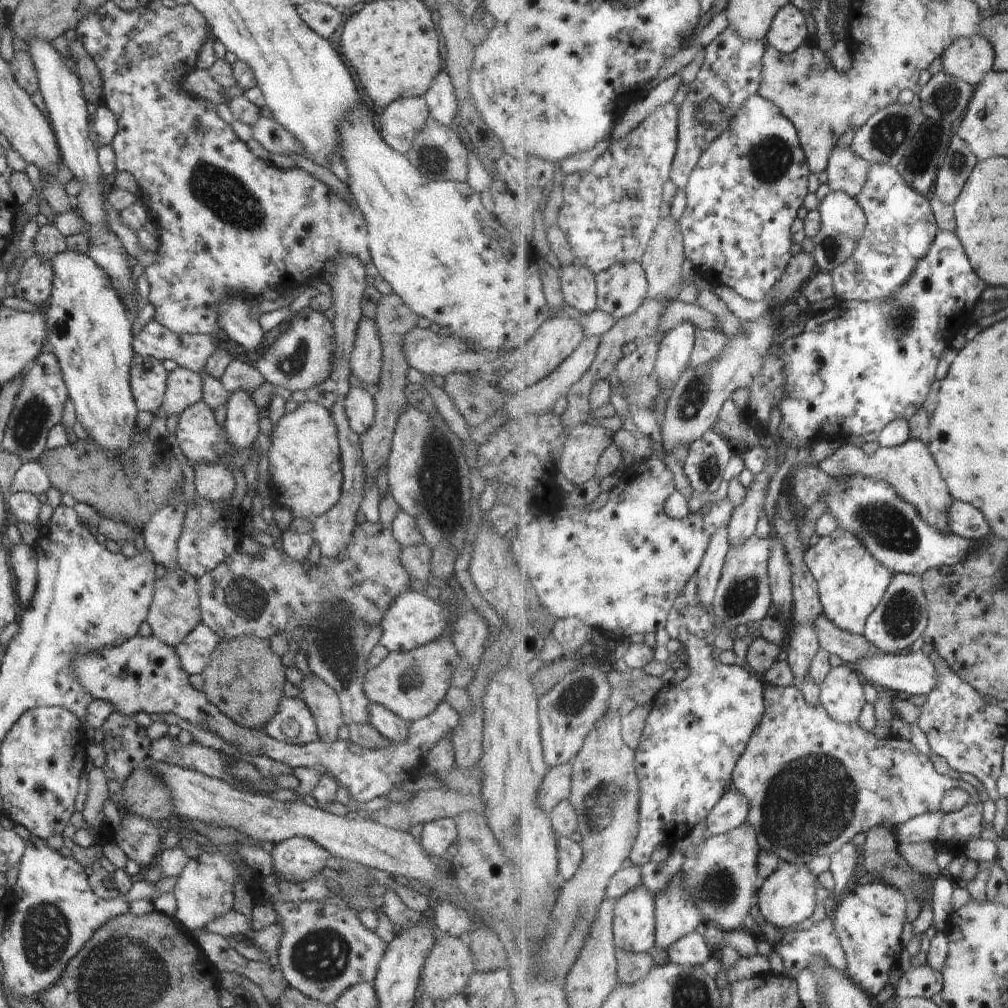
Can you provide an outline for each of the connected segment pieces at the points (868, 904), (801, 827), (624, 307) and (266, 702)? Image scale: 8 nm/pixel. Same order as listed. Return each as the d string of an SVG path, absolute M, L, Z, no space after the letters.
M873 882L856 886L856 889L841 900L841 905L837 908L836 928L849 960L849 976L873 998L878 996L882 990L886 990L886 986L892 980L894 968L900 966L902 952L905 948L902 936L904 936L906 922L910 921L907 914L908 905L909 900L905 892L902 892L898 886L888 882Z
M795 684L788 687L770 686L764 694L766 716L752 736L747 752L739 760L734 788L750 800L752 812L748 823L756 828L761 847L768 852L776 852L782 862L808 864L822 854L832 857L860 832L869 833L872 828L884 825L897 829L917 816L942 812L946 792L952 788L966 790L971 798L962 809L944 816L938 843L948 847L954 856L962 856L966 854L965 847L972 838L982 838L987 824L984 819L986 810L978 788L961 778L953 779L940 774L930 756L920 752L911 740L898 736L880 739L873 731L862 728L859 720L844 724L833 719L821 701L815 705L806 702L804 692Z
M640 260L622 262L612 266L608 271L598 273L597 283L599 308L615 316L618 321L640 310L649 298L649 278Z
M243 638L220 641L212 652L209 664L202 671L203 692L208 700L231 721L247 729L259 729L278 712L286 684L284 664L270 648L269 640Z

